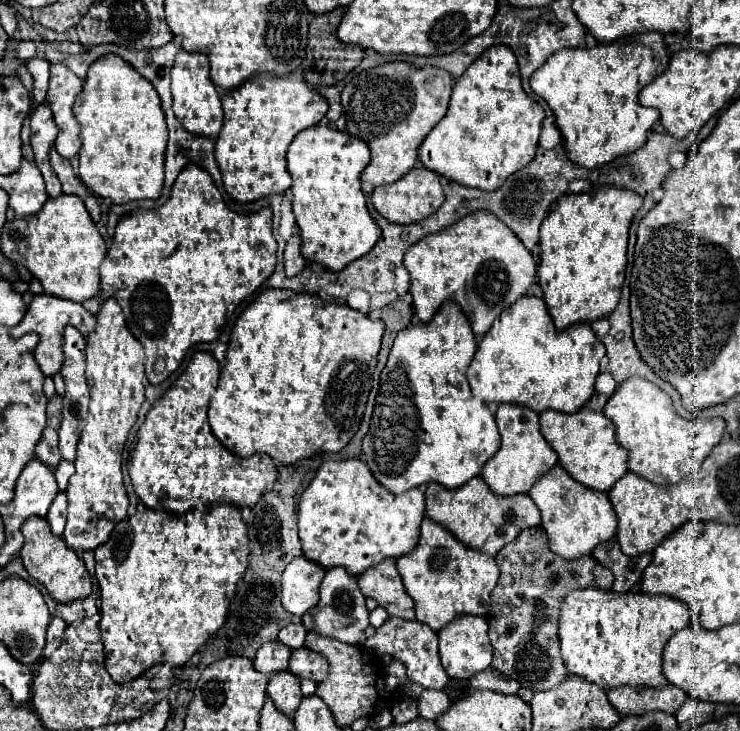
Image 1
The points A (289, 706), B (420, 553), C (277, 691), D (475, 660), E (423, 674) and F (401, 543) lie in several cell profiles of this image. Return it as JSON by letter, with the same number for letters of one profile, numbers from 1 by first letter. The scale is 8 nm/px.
{"A":1,"B":2,"C":1,"D":3,"E":4,"F":5}

